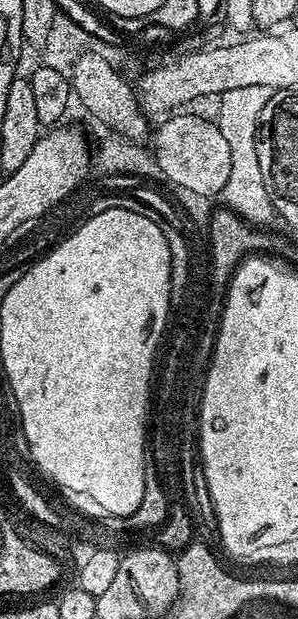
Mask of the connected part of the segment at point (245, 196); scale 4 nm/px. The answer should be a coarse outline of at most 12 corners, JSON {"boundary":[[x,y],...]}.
{"boundary":[[271,90],[217,98],[216,124],[232,150],[220,198],[249,225],[273,226],[274,204],[256,155]]}

